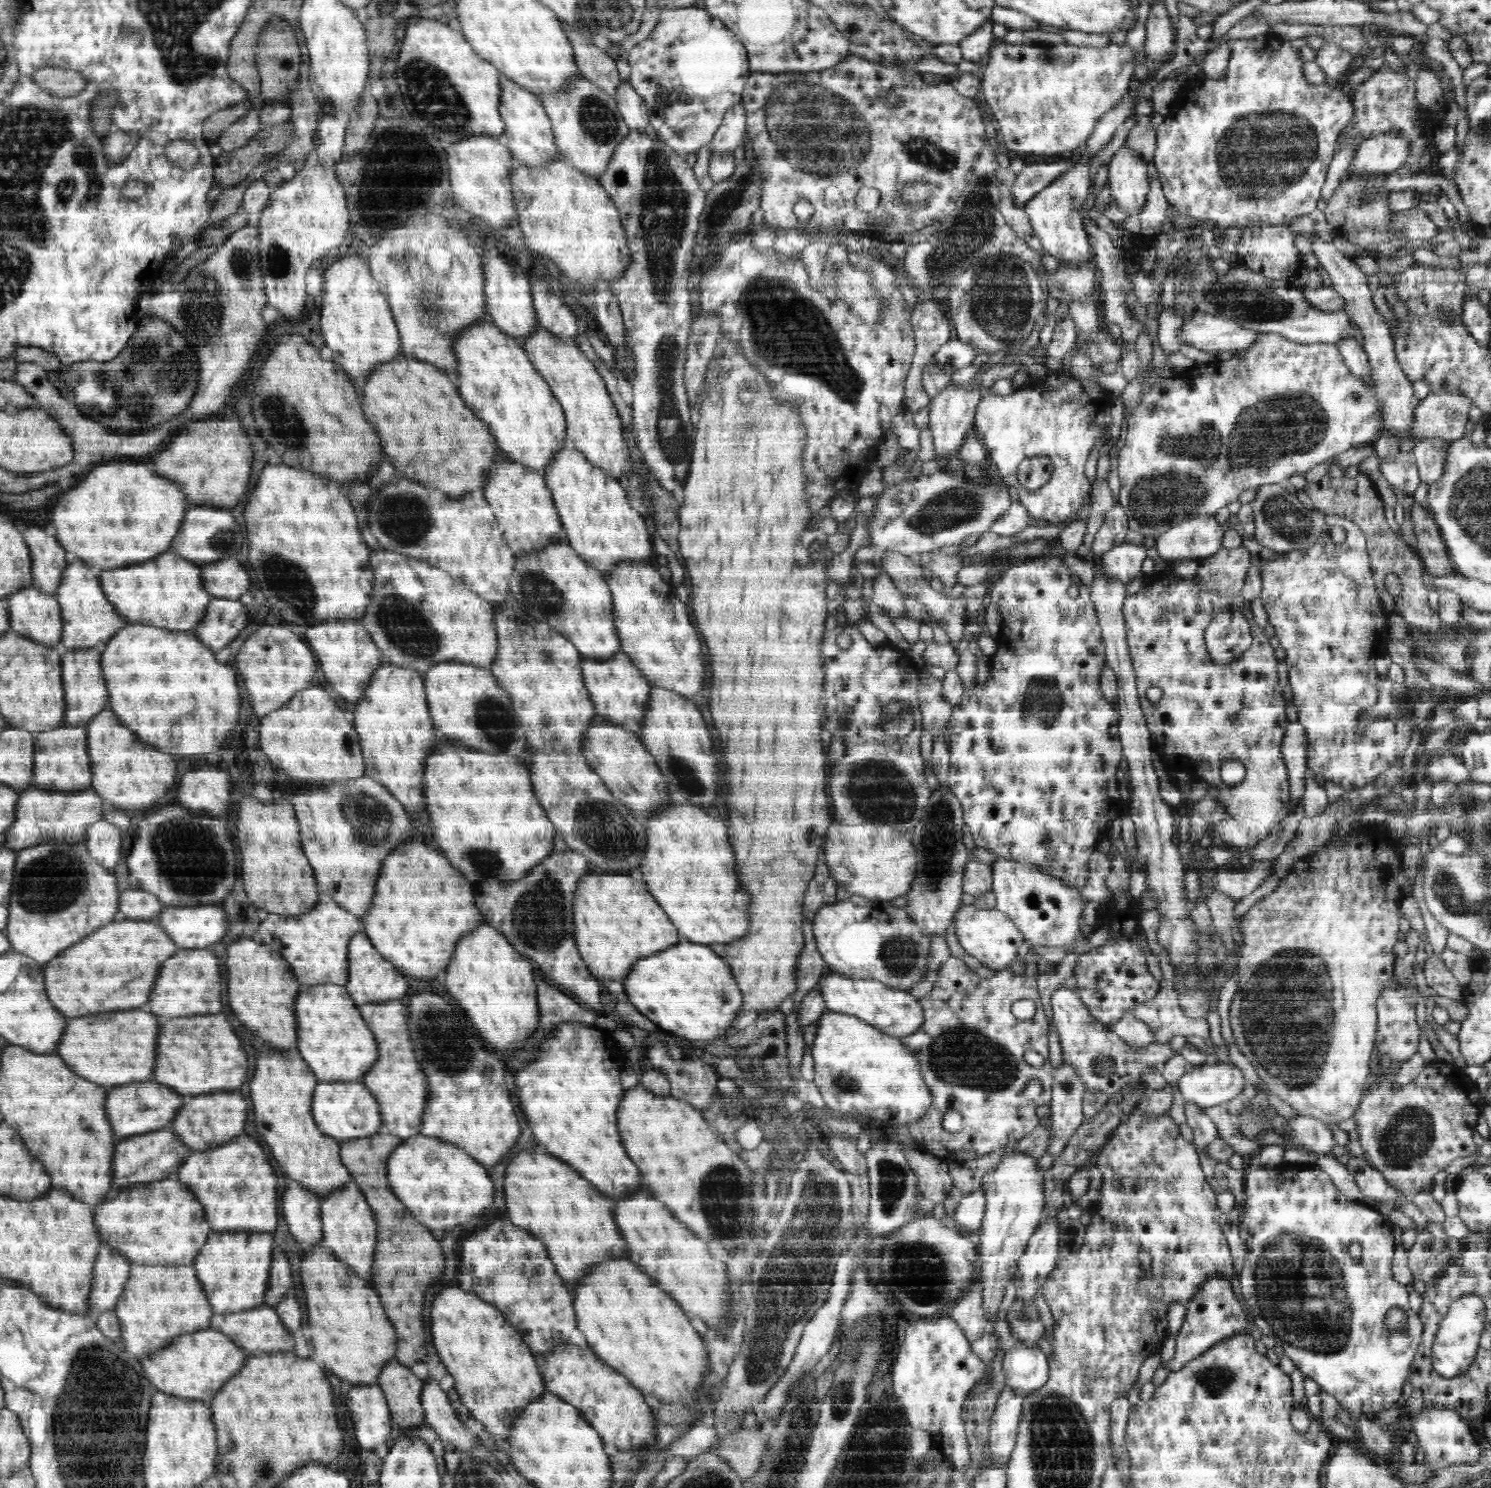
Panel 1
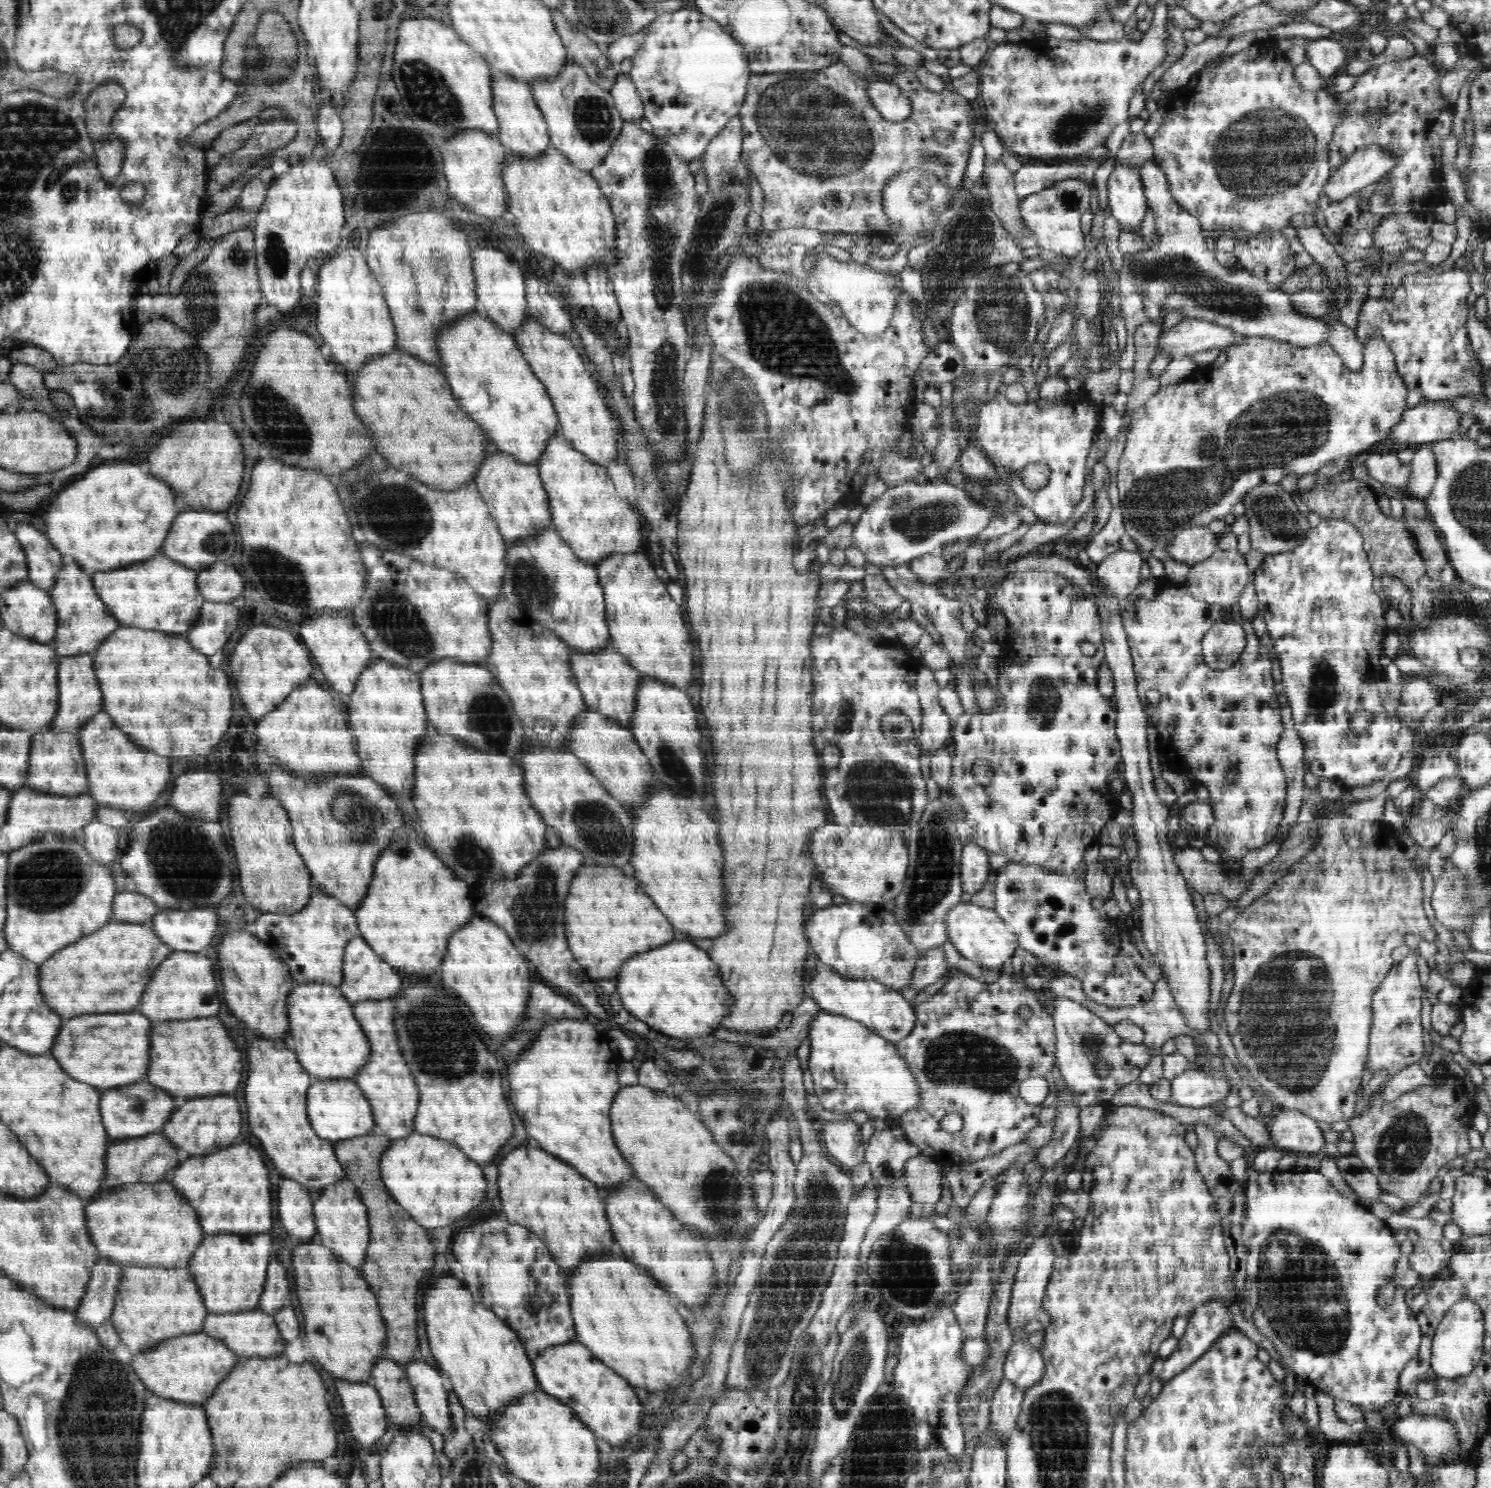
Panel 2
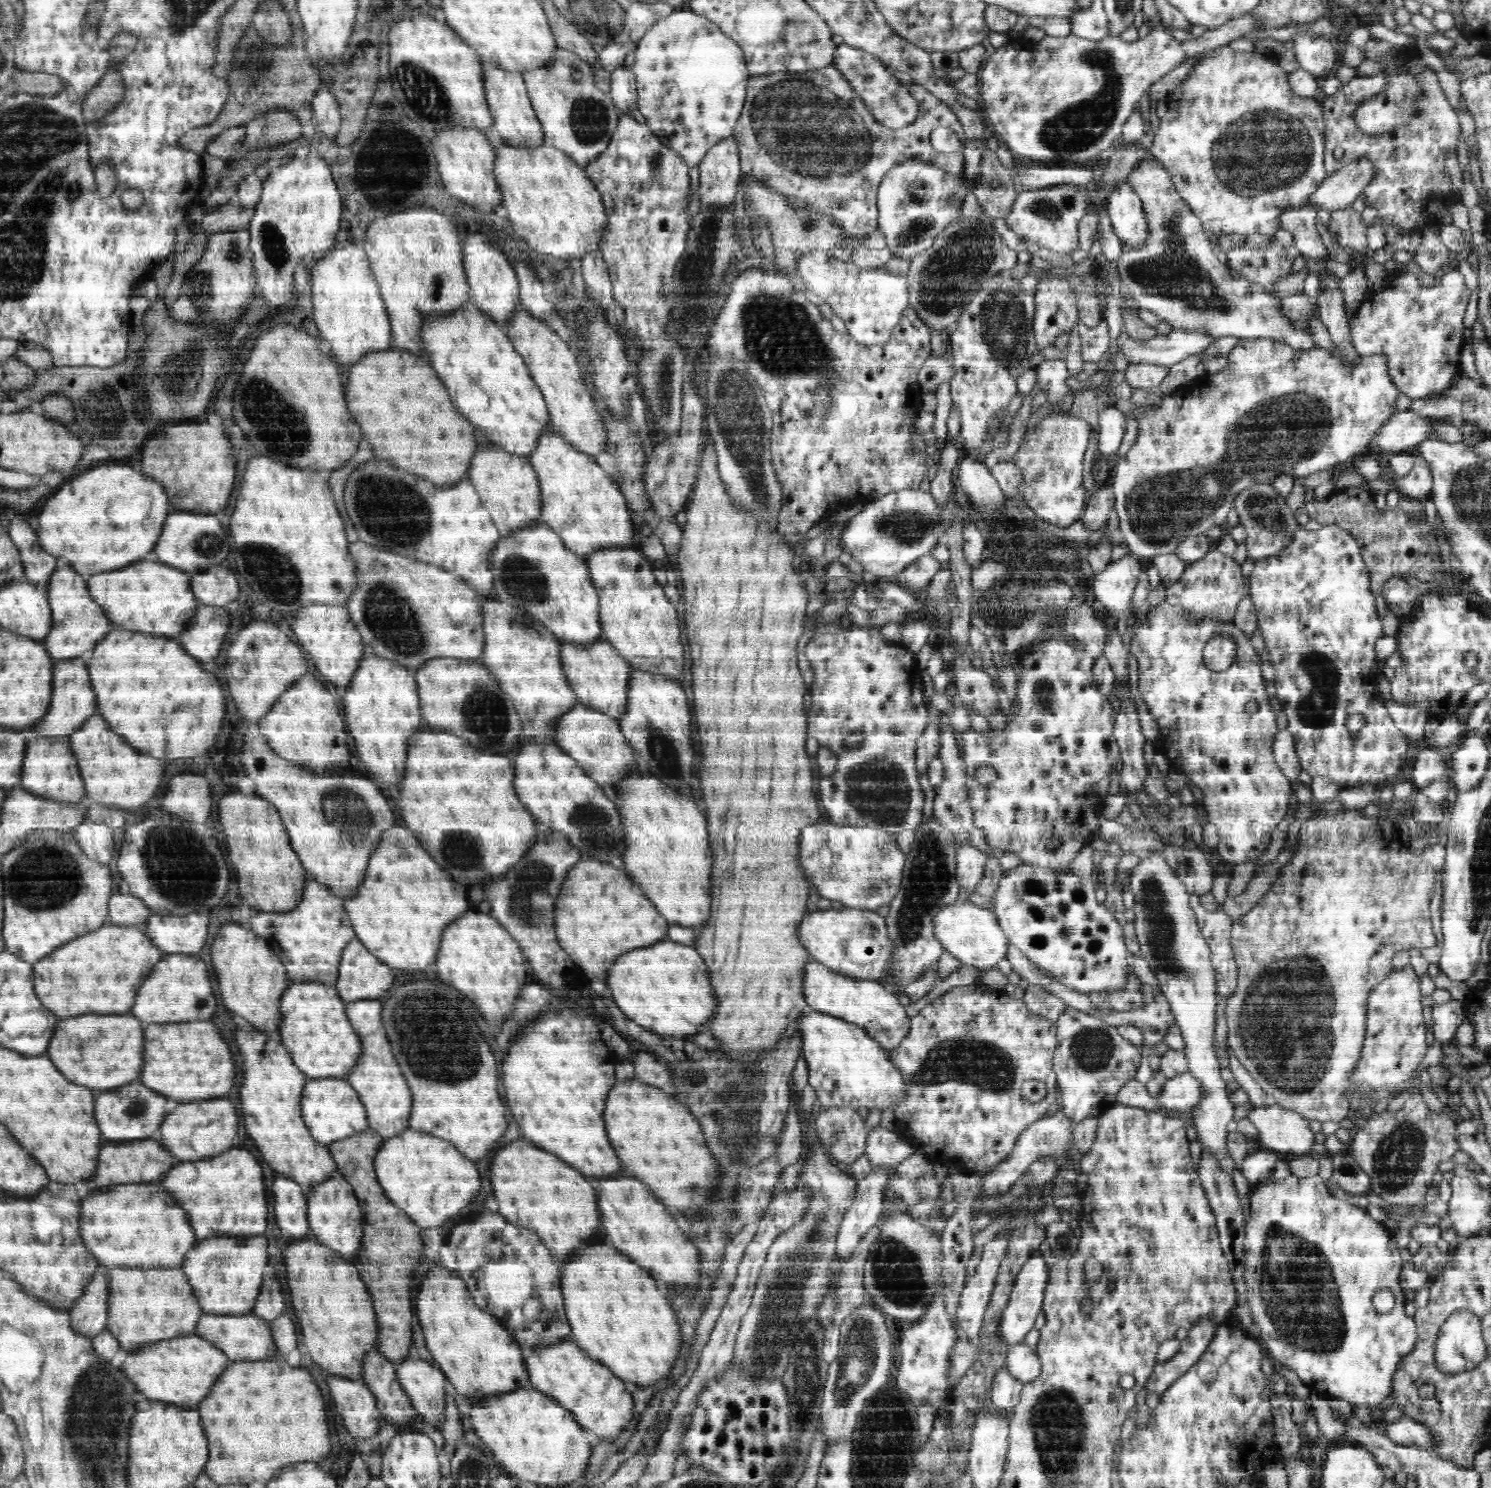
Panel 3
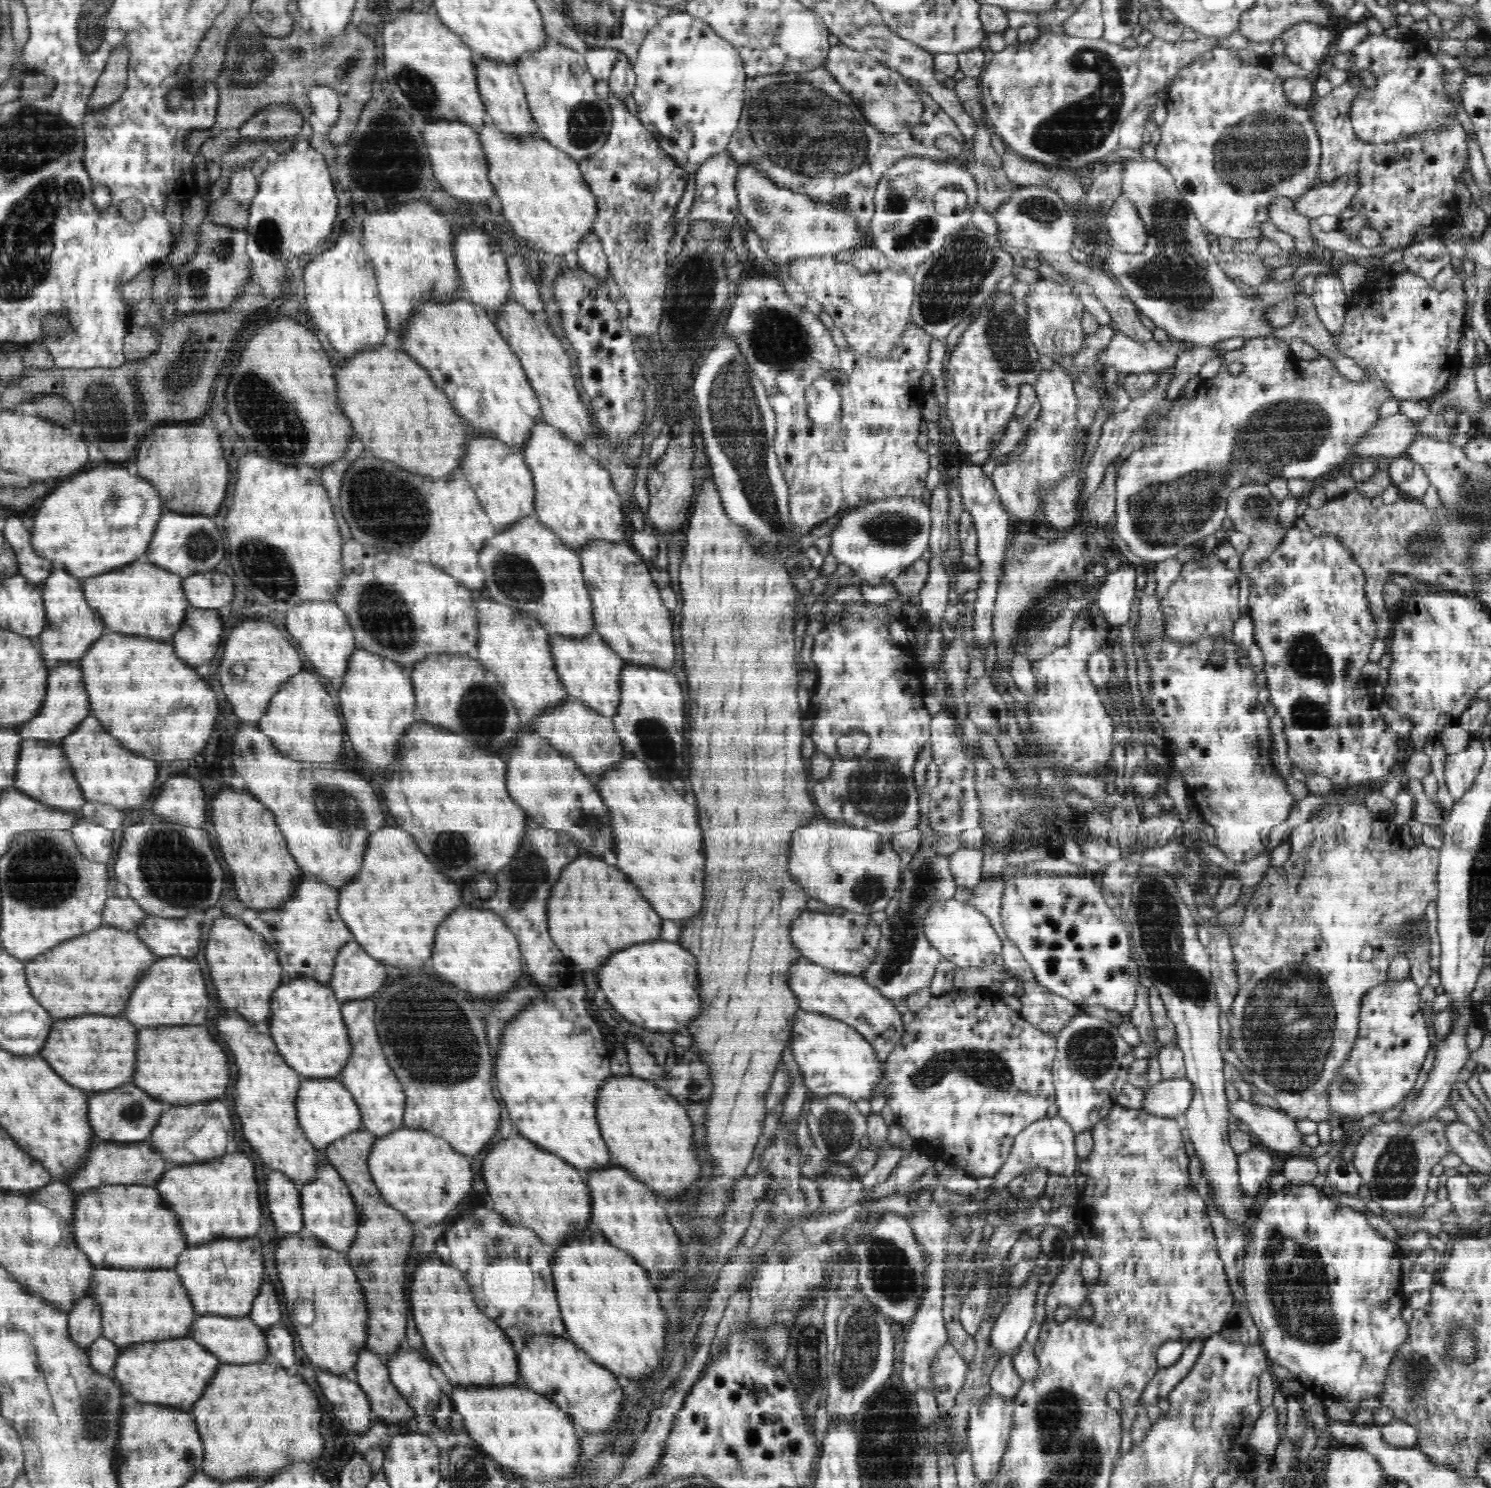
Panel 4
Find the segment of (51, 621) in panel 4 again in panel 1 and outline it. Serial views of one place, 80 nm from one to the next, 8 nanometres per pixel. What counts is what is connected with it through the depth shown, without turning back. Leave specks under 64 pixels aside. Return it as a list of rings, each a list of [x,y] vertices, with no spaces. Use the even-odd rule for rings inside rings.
[[[75,558],[68,560],[68,566],[62,573],[60,586],[54,595],[57,597],[63,620],[61,642],[67,652],[75,649],[86,649],[98,643],[107,643],[116,632],[129,622],[118,616],[115,606],[106,598],[101,589],[100,568],[88,568]]]

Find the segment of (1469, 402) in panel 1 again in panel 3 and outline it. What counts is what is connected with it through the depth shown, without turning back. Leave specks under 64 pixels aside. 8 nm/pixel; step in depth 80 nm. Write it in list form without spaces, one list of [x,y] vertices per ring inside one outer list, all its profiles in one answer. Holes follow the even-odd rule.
[[[1411,410],[1400,411],[1392,414],[1390,418],[1379,428],[1374,434],[1374,438],[1369,442],[1368,448],[1378,448],[1384,455],[1390,453],[1412,451],[1413,448],[1418,446],[1421,442],[1426,439],[1432,438],[1431,434],[1431,420],[1440,419],[1434,416],[1420,416]]]

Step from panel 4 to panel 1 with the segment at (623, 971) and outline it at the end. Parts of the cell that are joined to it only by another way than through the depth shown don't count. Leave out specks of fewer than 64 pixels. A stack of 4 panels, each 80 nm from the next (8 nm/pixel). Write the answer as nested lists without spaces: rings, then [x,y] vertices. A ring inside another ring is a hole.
[[[681,939],[674,948],[668,948],[666,952],[656,952],[654,956],[648,956],[646,960],[634,964],[634,972],[630,972],[630,976],[626,976],[622,983],[627,1001],[648,1017],[655,1026],[672,1035],[695,1041],[708,1040],[716,1036],[718,1028],[728,1030],[732,1026],[742,1006],[740,990],[736,988],[732,978],[724,959],[714,953],[708,945]]]

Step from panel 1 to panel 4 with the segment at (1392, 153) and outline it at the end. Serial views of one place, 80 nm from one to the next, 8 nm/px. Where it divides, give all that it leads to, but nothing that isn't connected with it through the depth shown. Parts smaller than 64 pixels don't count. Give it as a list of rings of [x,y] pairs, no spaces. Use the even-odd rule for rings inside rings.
[[[1357,171],[1344,173],[1328,183],[1318,182],[1312,190],[1306,191],[1305,195],[1294,201],[1294,211],[1313,222],[1324,215],[1339,216],[1353,203],[1359,188],[1360,177]]]

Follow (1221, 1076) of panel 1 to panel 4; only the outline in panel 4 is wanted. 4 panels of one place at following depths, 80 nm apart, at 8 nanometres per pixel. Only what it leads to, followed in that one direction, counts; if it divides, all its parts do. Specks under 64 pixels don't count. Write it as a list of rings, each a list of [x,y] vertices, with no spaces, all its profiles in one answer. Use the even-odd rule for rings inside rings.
[[[1184,1078],[1162,1079],[1146,1086],[1141,1110],[1157,1116],[1185,1114],[1193,1097],[1192,1083]]]

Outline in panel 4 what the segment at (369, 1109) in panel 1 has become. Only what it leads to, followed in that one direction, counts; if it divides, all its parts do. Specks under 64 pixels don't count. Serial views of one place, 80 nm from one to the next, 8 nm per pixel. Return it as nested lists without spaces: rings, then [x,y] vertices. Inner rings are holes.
[[[338,1078],[304,1079],[298,1091],[297,1119],[314,1148],[326,1149],[330,1143],[361,1130],[361,1109],[353,1093]]]

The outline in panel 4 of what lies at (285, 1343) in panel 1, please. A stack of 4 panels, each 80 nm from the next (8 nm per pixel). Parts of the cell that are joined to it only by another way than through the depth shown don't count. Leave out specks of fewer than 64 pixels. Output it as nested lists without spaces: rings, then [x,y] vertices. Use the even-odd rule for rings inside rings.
[[[199,1315],[193,1320],[187,1336],[216,1353],[221,1364],[250,1364],[267,1359],[269,1347],[264,1329],[250,1317],[230,1317],[220,1315]]]

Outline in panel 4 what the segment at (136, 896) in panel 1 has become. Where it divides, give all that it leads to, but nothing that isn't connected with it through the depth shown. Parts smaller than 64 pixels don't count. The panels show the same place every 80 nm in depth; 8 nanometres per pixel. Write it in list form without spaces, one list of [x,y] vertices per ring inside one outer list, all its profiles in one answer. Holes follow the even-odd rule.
[[[114,895],[107,900],[103,912],[104,920],[108,926],[116,928],[138,928],[144,917],[145,910],[130,896],[120,898]]]

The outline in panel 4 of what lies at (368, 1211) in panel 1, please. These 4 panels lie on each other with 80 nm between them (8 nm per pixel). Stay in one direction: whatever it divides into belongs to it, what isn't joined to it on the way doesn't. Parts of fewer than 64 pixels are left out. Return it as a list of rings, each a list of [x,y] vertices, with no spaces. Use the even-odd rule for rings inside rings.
[[[329,1164],[319,1169],[313,1183],[301,1186],[301,1209],[304,1220],[304,1232],[314,1235],[330,1248],[344,1253],[354,1244],[360,1228],[359,1213],[353,1201],[353,1194],[340,1174]]]

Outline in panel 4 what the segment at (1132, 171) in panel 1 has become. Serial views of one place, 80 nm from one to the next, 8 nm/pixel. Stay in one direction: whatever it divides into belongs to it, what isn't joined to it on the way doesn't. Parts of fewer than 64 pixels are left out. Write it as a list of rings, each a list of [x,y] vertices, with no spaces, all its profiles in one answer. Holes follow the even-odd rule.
[[[1119,196],[1111,210],[1104,216],[1106,230],[1119,253],[1139,254],[1147,248],[1148,233],[1138,215],[1137,206],[1129,198]]]

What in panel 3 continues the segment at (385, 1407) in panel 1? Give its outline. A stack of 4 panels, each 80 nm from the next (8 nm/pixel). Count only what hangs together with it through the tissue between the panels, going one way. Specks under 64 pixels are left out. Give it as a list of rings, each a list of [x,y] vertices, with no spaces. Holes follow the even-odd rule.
[[[334,1376],[327,1378],[327,1384],[348,1432],[362,1440],[376,1435],[385,1419],[377,1411],[376,1397],[363,1381]]]

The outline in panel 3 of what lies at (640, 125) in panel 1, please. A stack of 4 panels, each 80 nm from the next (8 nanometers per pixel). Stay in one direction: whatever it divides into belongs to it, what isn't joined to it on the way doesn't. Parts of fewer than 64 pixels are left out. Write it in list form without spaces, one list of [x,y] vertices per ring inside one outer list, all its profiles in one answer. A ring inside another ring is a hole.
[[[619,66],[611,72],[610,80],[608,96],[612,98],[620,114],[630,114],[637,102],[637,84],[632,69]]]

